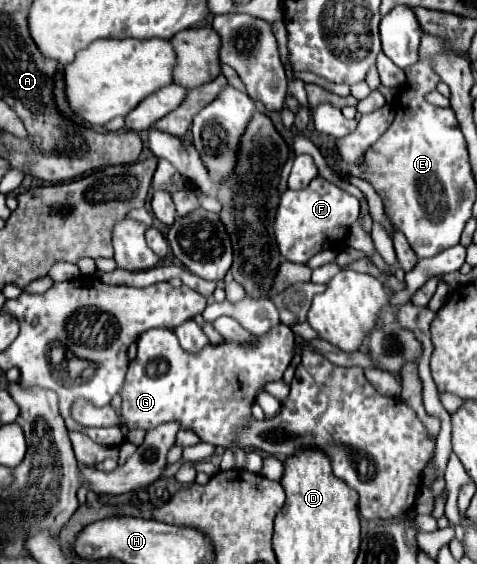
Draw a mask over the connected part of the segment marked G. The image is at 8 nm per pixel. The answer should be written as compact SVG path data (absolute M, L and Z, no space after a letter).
M278 325L266 335L260 335L256 345L246 349L238 347L234 343L220 343L220 345L208 345L204 351L198 355L190 355L182 351L178 337L170 329L148 329L138 337L138 353L134 361L128 365L128 373L120 391L122 405L118 413L111 404L101 408L96 408L87 400L77 399L72 406L72 417L81 425L87 427L122 427L126 425L128 429L154 429L164 421L182 421L182 429L190 429L198 433L200 439L220 445L220 447L230 447L234 441L234 431L236 427L246 421L246 417L252 413L250 407L256 401L258 393L262 393L264 383L268 381L278 381L282 379L286 367L292 361L292 351L294 351L294 333L290 331L288 325Z

